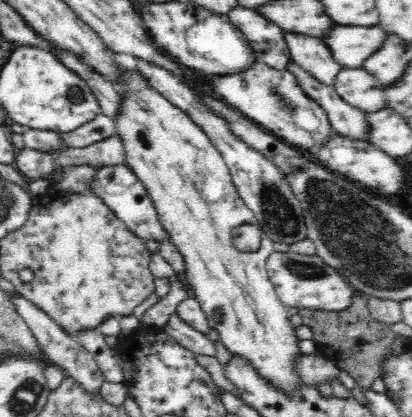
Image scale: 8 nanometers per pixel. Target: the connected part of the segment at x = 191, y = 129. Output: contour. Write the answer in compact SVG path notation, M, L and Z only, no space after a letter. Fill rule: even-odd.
M123 69L111 80L118 91L117 112L113 120L113 136L121 143L124 163L145 186L159 213L161 223L187 263L187 280L207 313L210 328L219 332L219 338L231 353L249 357L263 376L289 390L289 386L301 382L291 370L290 358L299 350L295 327L287 314L288 308L276 297L266 271L266 263L274 252L273 243L265 232L261 233L258 252L247 254L237 251L231 242L231 229L242 224L257 224L257 219L246 207L232 180L221 152L216 148L207 131L187 111L173 105L139 69Z

